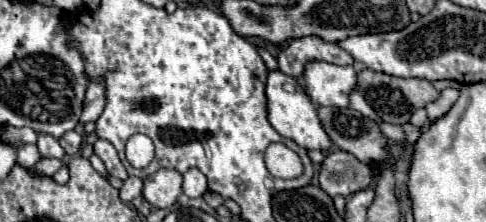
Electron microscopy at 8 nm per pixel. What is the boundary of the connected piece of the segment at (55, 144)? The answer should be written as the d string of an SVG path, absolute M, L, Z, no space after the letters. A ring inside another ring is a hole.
M47 134L39 135L38 150L41 152L41 157L62 159L65 155L65 151L59 144L58 140ZM44 144L46 144L46 146L44 146ZM45 148L46 150L44 150Z

